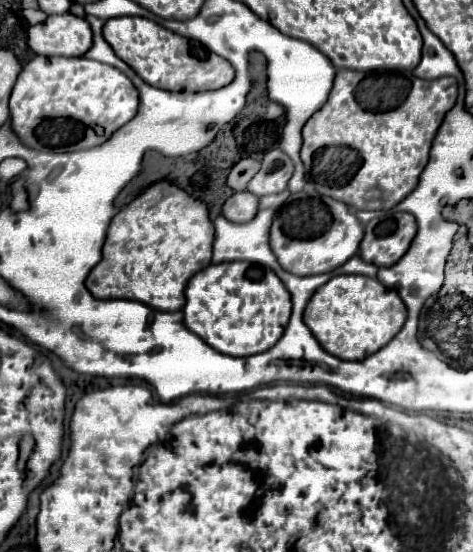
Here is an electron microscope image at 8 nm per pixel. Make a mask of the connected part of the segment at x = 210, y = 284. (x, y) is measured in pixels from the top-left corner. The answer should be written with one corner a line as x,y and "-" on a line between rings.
248,262
210,264
194,274
186,286
184,324
214,350
228,356
252,356
270,350
292,314
290,292
282,280
262,266

